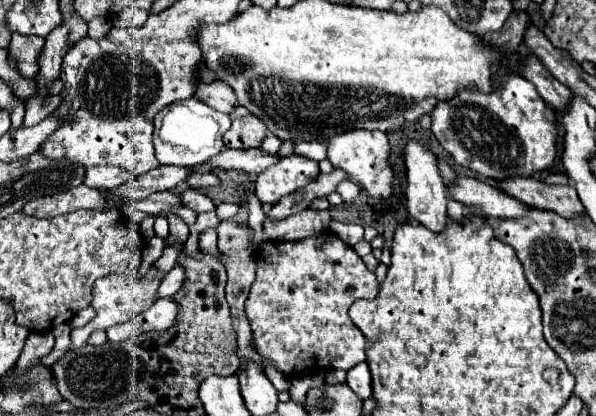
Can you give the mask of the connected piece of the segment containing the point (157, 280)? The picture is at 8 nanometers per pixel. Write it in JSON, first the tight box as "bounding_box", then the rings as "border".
{"bounding_box":[73,264,165,346],"border":[[[151,264],[149,272],[137,284],[129,284],[125,274],[109,274],[105,278],[99,278],[95,282],[95,286],[93,286],[93,302],[91,302],[91,306],[97,312],[97,316],[87,326],[73,330],[73,340],[77,340],[77,346],[83,346],[93,330],[107,330],[109,326],[115,326],[115,324],[121,324],[121,322],[129,322],[137,314],[141,314],[147,308],[151,308],[155,304],[155,300],[157,300],[157,290],[159,290],[159,284],[161,284],[163,276],[165,274],[161,270],[157,270],[155,264]]]}

